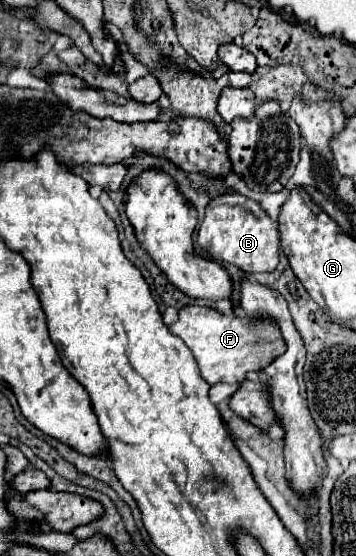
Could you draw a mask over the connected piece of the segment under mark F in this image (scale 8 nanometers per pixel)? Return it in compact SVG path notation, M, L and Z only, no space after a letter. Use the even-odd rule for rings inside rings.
M189 304L179 312L179 322L169 326L169 330L179 336L187 348L193 352L201 378L207 384L215 382L237 382L241 384L247 378L247 372L263 370L273 362L273 358L285 352L285 342L279 326L273 318L257 316L255 320L239 318L237 314L223 314L211 306Z

